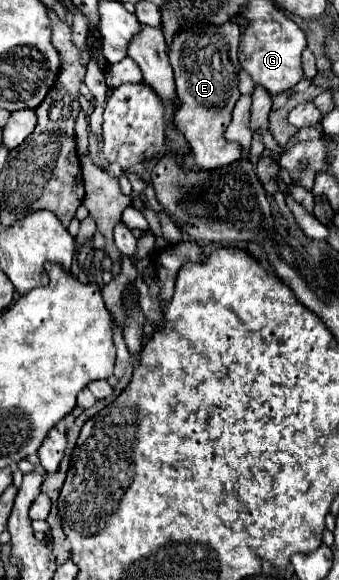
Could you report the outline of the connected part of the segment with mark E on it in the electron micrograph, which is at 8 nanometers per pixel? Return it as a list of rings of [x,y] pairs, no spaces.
[[[225,22],[223,26],[199,26],[197,30],[205,30],[205,36],[193,36],[193,28],[189,28],[177,34],[173,44],[169,46],[175,90],[179,100],[183,102],[181,110],[175,112],[175,126],[189,142],[195,166],[213,170],[227,166],[241,156],[241,146],[223,138],[223,132],[231,122],[231,110],[241,96],[237,90],[239,26],[235,22]]]

